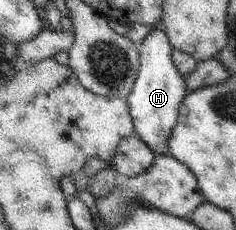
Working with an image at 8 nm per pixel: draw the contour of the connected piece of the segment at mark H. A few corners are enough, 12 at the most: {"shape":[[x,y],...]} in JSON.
{"shape":[[159,28],[140,47],[128,96],[135,134],[169,155],[187,95]]}

